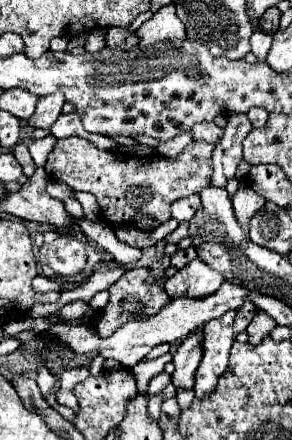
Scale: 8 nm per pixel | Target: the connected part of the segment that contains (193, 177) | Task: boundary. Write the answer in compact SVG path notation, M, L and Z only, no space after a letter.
M71 136L57 140L45 170L51 180L65 182L73 190L91 192L101 208L101 216L116 228L136 226L135 216L151 214L159 222L171 218L169 206L179 198L199 194L211 184L211 152L215 146L191 142L177 158L151 158L137 154L115 154L95 148L91 142Z

